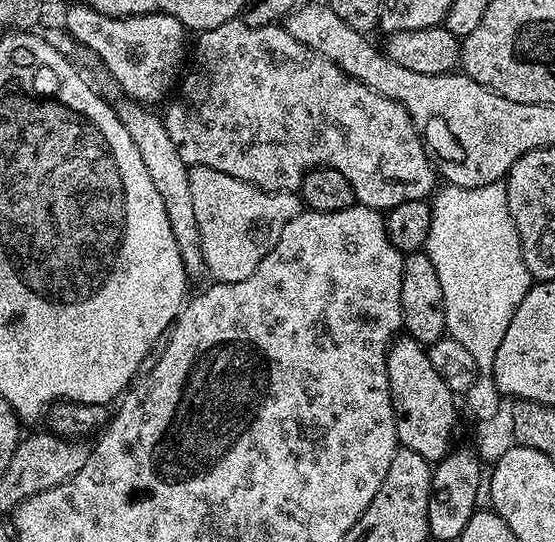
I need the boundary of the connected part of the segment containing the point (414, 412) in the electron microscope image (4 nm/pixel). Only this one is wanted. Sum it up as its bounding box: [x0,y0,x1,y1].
[385,335,459,463]

